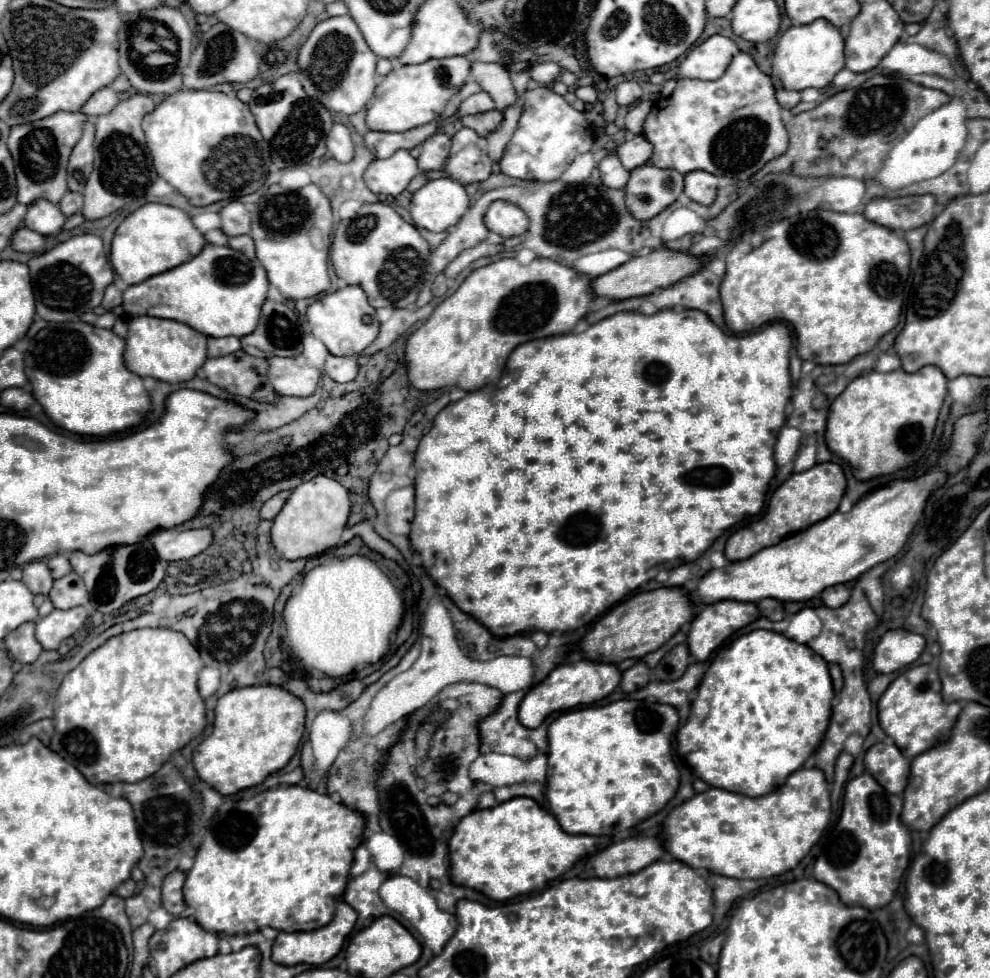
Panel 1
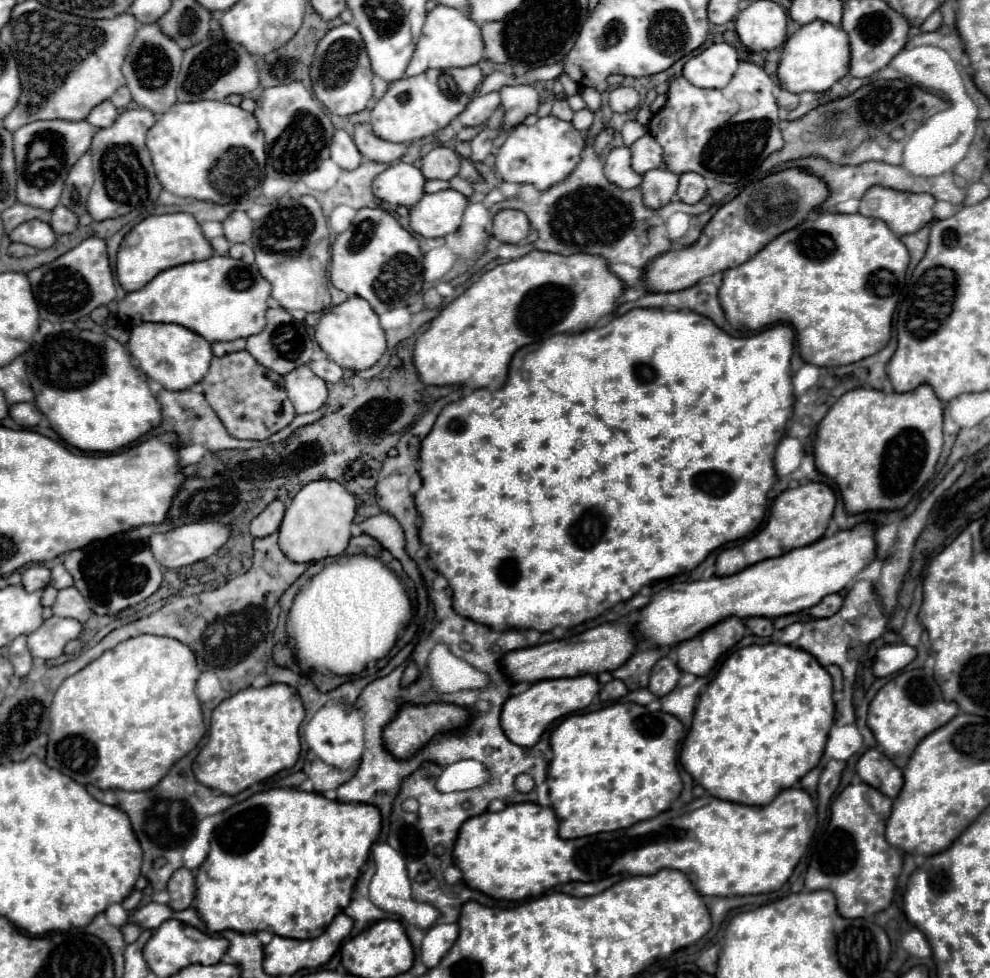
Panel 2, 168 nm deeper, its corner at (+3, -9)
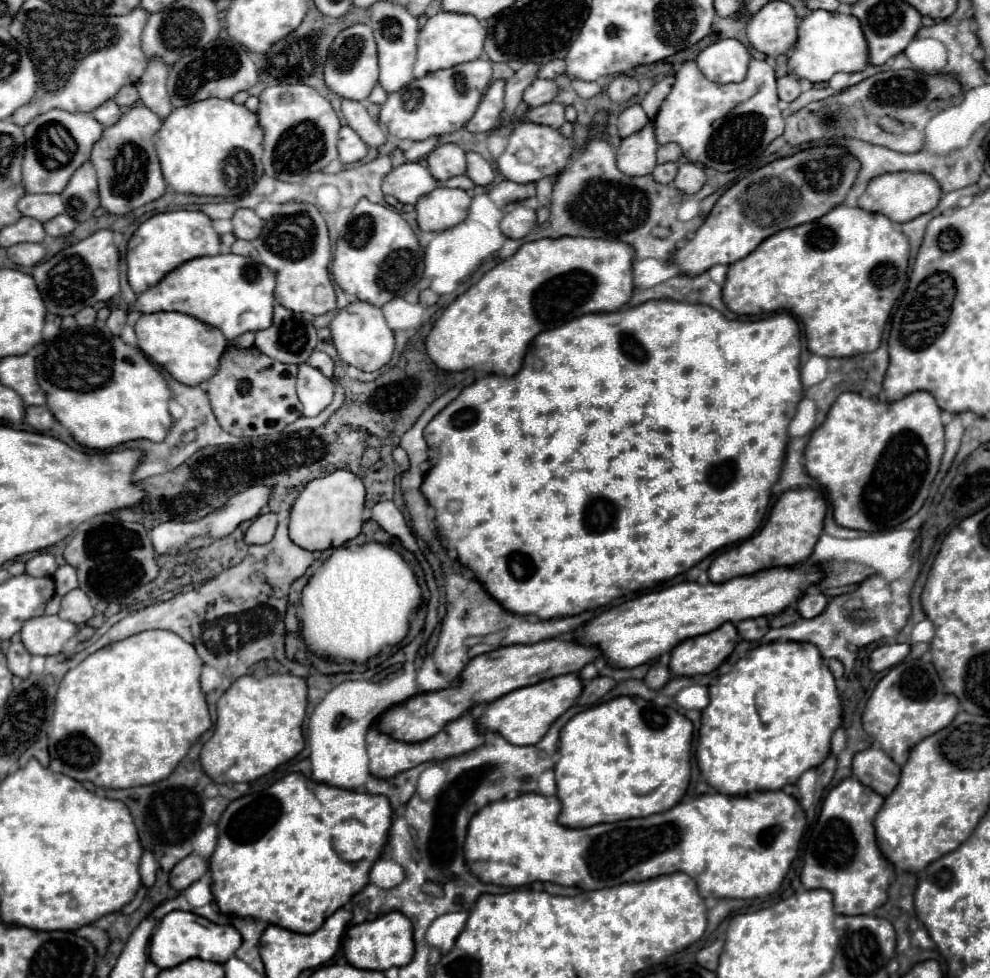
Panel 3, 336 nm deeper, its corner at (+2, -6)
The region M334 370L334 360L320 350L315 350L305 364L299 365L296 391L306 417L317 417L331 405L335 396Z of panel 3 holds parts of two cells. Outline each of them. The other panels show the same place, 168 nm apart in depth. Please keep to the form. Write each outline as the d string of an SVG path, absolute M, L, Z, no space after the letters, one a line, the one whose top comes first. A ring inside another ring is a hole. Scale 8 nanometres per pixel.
M315 350L311 353L309 360L307 360L305 364L310 365L310 367L315 367L315 369L318 369L325 377L330 379L334 377L335 362L327 353L323 353L323 351Z
M301 364L298 367L296 391L304 405L306 417L319 416L326 407L331 405L332 397L335 396L332 379L307 364Z

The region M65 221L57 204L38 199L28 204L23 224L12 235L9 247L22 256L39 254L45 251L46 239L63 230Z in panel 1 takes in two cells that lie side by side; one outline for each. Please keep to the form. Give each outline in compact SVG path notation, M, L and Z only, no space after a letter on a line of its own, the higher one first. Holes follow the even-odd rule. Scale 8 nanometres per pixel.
M38 199L28 204L22 226L40 233L47 239L63 230L65 221L66 217L57 204Z
M21 226L12 235L9 247L22 256L25 256L24 253L28 253L26 256L30 256L45 251L45 244L46 239L44 236L32 231L32 229Z

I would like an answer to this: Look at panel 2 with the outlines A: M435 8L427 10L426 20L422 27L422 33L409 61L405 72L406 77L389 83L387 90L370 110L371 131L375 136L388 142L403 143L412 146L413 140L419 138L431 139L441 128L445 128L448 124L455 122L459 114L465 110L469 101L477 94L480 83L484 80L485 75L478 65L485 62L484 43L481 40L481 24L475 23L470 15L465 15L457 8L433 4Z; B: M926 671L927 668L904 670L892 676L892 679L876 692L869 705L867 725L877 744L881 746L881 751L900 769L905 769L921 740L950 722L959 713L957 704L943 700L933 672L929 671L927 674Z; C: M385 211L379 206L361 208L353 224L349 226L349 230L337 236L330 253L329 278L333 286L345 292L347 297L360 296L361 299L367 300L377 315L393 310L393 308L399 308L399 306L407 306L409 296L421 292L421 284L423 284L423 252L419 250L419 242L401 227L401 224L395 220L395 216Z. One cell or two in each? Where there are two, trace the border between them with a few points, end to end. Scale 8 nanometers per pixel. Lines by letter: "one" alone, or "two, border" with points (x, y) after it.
A: two, border (477, 65), (447, 67), (445, 69), (429, 68), (417, 75), (406, 77)
B: one
C: one

